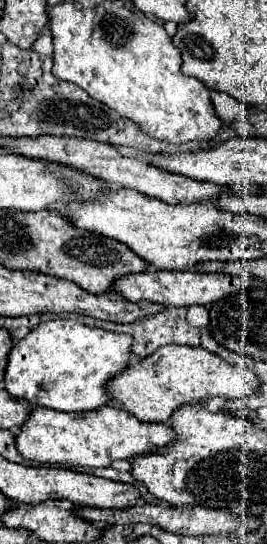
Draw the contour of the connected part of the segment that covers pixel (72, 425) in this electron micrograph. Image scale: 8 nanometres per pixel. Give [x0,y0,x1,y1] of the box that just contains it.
[17,405,177,467]

